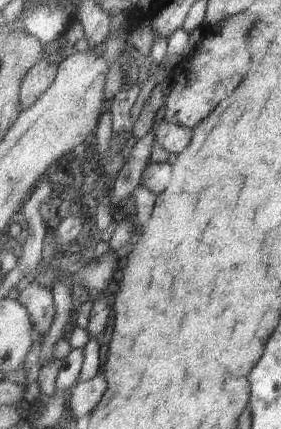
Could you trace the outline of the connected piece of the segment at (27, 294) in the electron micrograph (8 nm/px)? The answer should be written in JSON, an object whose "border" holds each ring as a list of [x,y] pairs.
{"border":[[[28,281],[21,287],[18,302],[22,302],[28,312],[30,320],[34,324],[36,339],[44,340],[54,324],[56,316],[56,306],[54,293],[44,286],[38,286],[32,281]]]}

